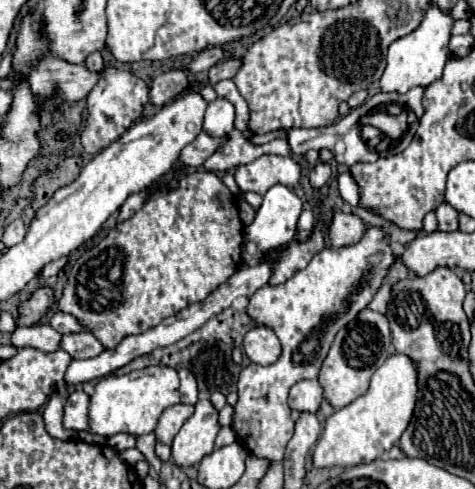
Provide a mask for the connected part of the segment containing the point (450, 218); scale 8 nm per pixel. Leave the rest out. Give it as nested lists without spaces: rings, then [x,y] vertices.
[[[448,202],[436,208],[436,216],[438,216],[438,230],[444,230],[444,232],[458,230],[458,212],[452,206],[448,206]]]

